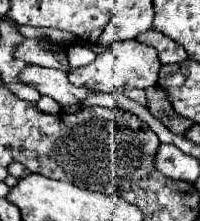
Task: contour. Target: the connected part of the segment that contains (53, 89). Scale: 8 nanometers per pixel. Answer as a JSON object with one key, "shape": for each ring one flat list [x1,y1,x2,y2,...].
{"shape":[[28,65,22,71,22,81,26,81,28,85,34,85,34,89,38,89,40,95,52,97,62,107,70,107,70,105,80,107,84,97,96,93,96,91,90,91,90,89,74,87,68,81,68,73,64,73,64,71,46,69,46,67,34,67,34,65]]}

